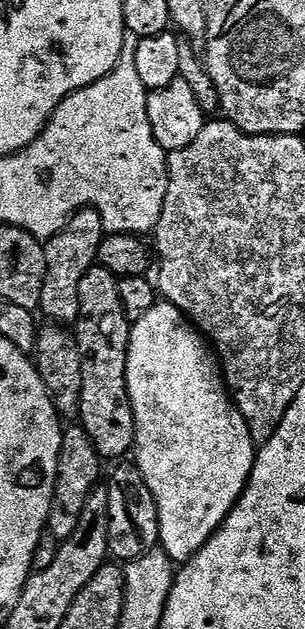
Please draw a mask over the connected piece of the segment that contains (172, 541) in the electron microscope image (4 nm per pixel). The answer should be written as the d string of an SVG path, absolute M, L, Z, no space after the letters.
M158 301L155 302L152 309L148 309L148 313L144 313L144 317L133 320L130 329L128 361L126 362L126 380L128 381L130 404L134 410L134 420L136 421L136 437L134 438L132 455L136 460L136 466L140 469L140 473L148 485L148 489L152 489L152 497L158 506L158 520L160 521L158 541L161 550L166 552L166 556L171 561L181 565L186 560L191 559L212 538L215 531L221 527L222 522L228 517L230 510L237 505L238 499L242 495L242 490L246 488L246 482L250 480L250 474L254 468L256 444L252 441L252 433L248 429L244 417L238 412L237 407L234 406L233 399L230 397L219 360L212 354L211 348L208 346L202 332L182 314L179 307L174 307L165 301Z

